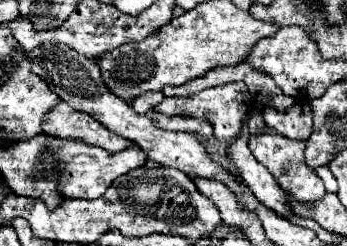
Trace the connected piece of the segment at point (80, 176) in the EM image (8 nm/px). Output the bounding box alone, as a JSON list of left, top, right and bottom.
[41,137,147,199]

